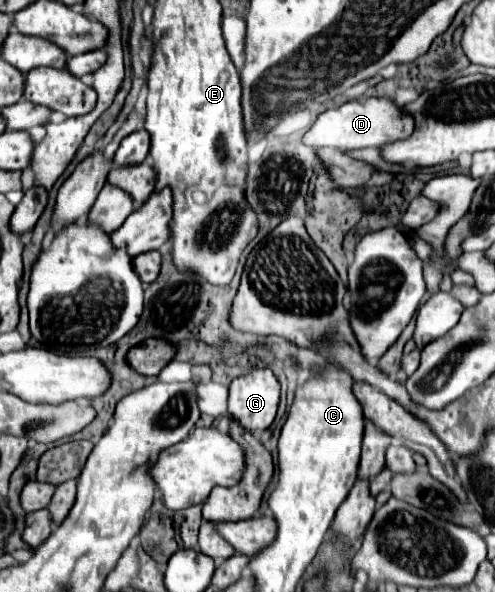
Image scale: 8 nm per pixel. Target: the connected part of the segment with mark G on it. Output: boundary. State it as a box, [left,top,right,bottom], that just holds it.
[228,368,280,432]

